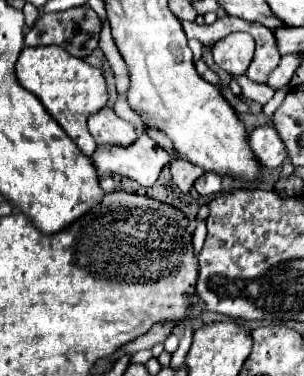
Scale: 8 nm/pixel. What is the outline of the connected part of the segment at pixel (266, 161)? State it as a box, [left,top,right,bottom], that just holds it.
[250,126,286,168]

